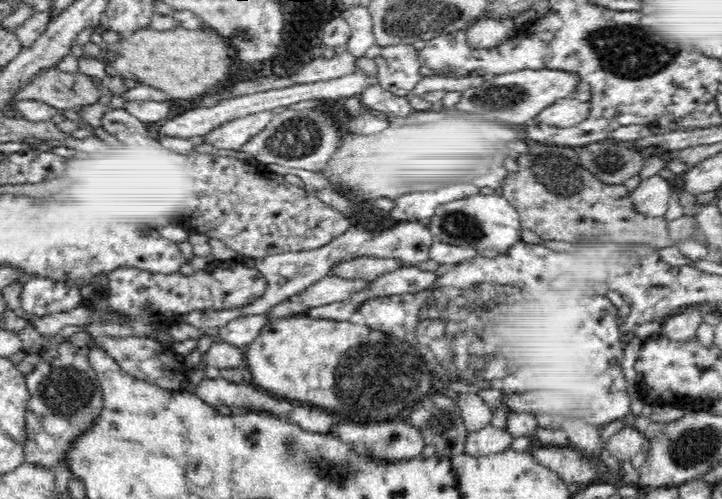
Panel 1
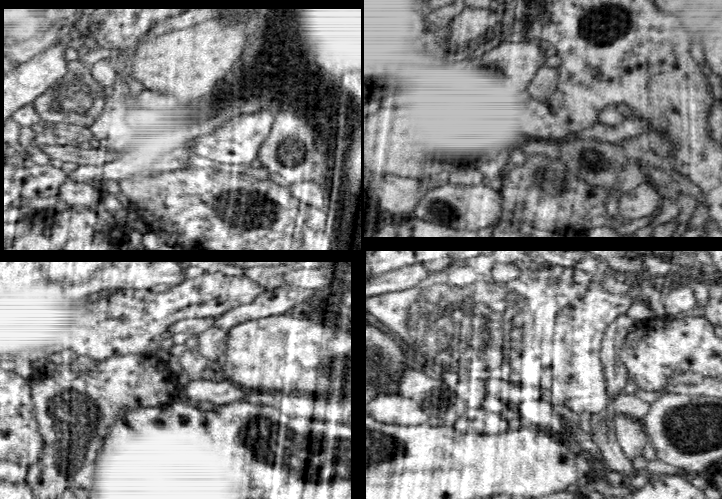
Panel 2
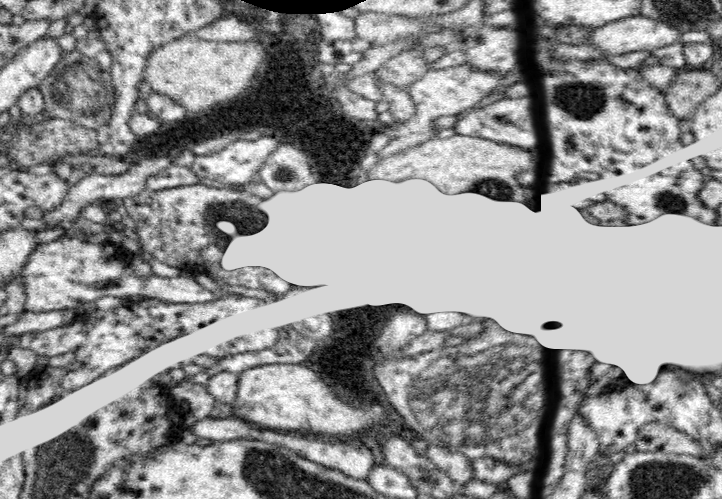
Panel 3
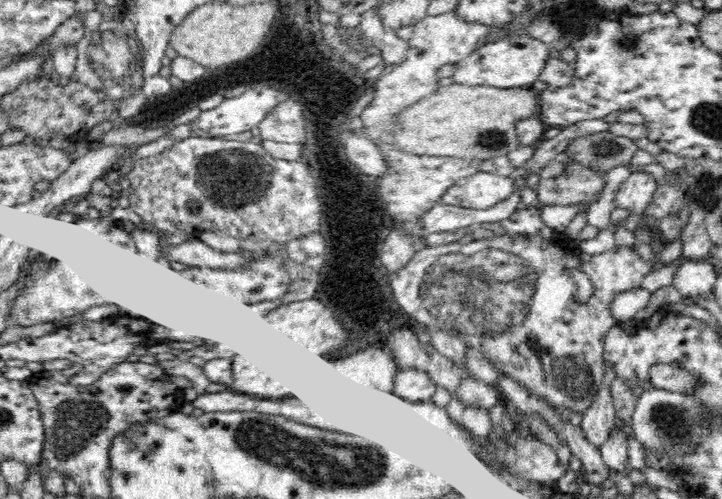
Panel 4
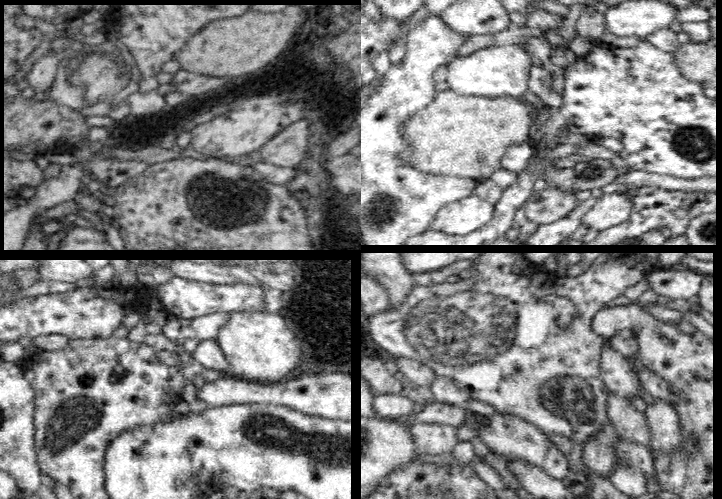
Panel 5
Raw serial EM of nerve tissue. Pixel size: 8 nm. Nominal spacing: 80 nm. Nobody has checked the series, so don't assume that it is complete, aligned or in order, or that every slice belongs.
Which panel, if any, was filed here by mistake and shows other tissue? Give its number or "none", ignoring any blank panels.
none

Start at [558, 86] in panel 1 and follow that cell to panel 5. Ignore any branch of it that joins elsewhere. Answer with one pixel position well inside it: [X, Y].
[504, 71]

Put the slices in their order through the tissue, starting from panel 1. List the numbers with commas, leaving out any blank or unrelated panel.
1, 2, 3, 4, 5

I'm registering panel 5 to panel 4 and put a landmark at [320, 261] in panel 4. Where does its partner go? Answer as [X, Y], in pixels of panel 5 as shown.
[294, 286]

